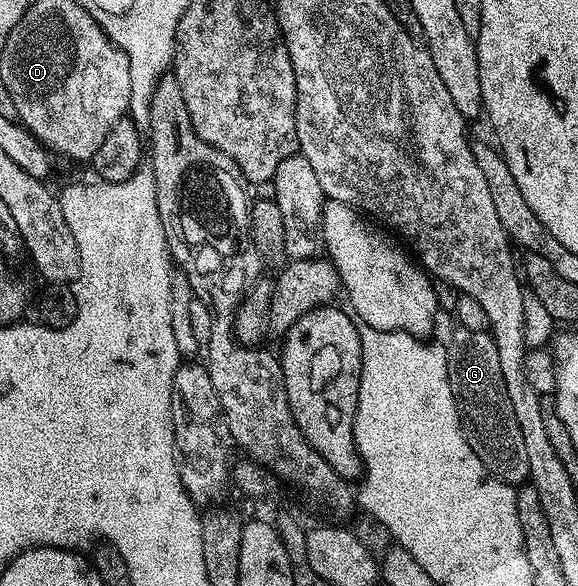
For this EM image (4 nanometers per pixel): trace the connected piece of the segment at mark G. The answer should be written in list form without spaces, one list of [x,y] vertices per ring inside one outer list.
[[[456,328],[452,339],[446,342],[446,349],[448,379],[460,413],[460,423],[464,425],[464,434],[478,460],[482,460],[493,478],[513,488],[527,483],[526,444],[522,440],[522,428],[518,428],[518,420],[514,420],[514,408],[510,408],[506,384],[502,378],[502,364],[498,364],[496,339],[488,330],[474,332]]]

